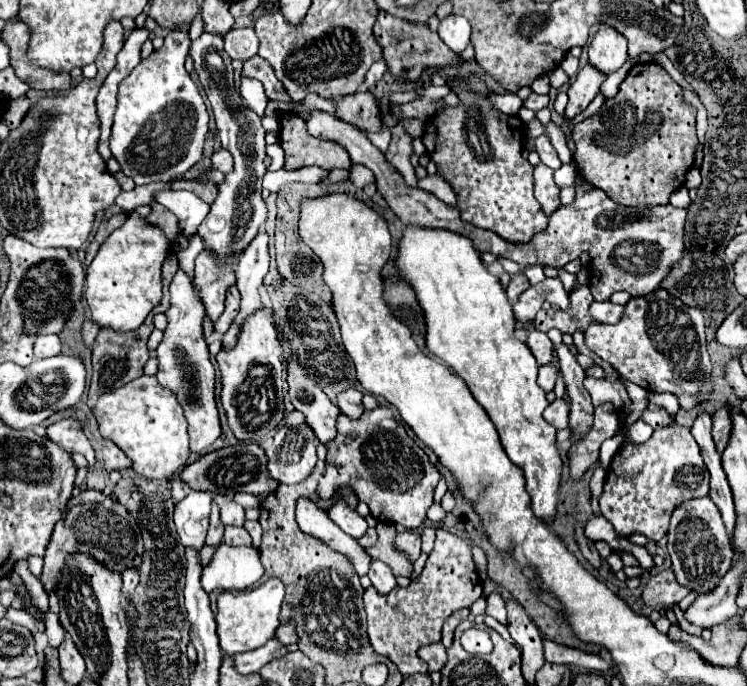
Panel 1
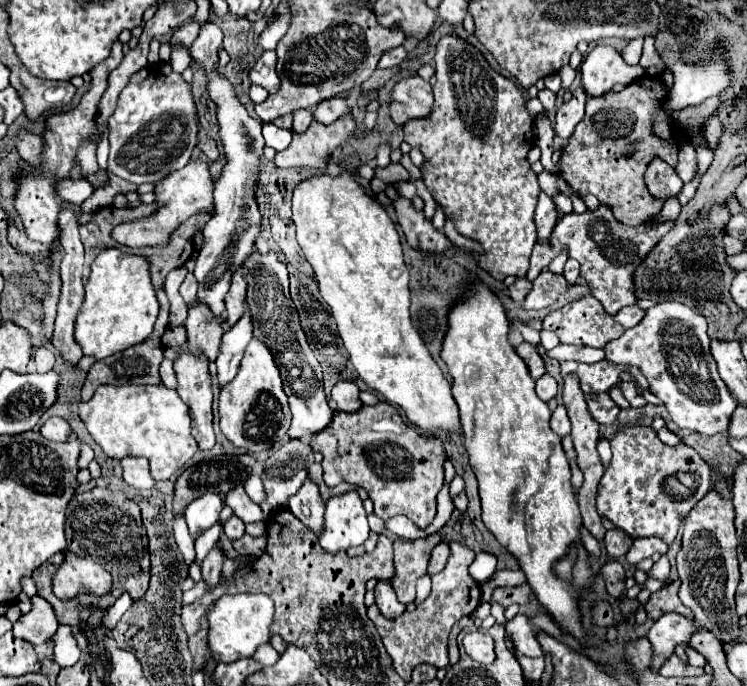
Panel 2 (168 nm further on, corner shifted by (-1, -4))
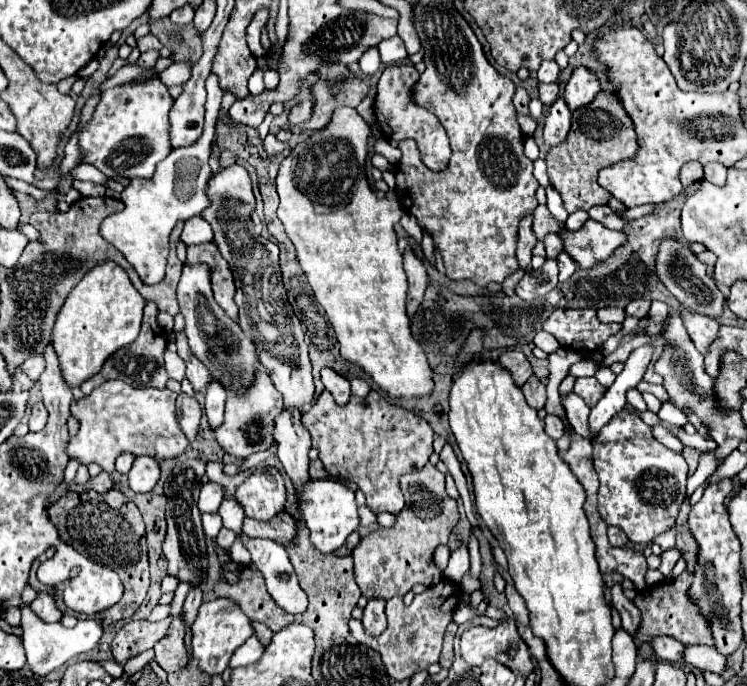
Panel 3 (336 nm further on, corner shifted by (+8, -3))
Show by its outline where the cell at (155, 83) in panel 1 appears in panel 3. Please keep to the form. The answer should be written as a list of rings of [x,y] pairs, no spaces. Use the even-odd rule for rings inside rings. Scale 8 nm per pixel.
[[[160,78],[142,84],[122,84],[100,94],[92,120],[78,134],[78,146],[84,154],[82,164],[96,166],[108,178],[150,178],[160,160],[170,154],[168,112],[172,106],[168,88]]]

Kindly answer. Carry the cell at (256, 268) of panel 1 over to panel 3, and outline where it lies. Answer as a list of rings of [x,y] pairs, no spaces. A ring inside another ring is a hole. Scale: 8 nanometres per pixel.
[[[212,382],[210,390],[206,390],[206,416],[210,430],[216,430],[224,422],[224,404],[226,404],[226,390]]]

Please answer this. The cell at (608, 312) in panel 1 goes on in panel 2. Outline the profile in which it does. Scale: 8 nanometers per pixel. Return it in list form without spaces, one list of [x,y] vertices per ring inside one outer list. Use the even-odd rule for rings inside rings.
[[[637,305],[623,307],[621,311],[617,311],[617,313],[613,315],[613,321],[617,321],[619,325],[623,325],[625,329],[635,327],[635,325],[639,323],[639,319],[643,319],[643,309],[639,309]]]

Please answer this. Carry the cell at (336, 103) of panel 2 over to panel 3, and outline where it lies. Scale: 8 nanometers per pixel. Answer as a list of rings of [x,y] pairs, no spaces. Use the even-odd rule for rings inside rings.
[[[302,100],[302,102],[298,102],[298,104],[290,110],[290,114],[288,114],[288,124],[290,124],[290,126],[298,126],[298,124],[306,122],[306,118],[310,118],[310,114],[312,114],[312,100]]]

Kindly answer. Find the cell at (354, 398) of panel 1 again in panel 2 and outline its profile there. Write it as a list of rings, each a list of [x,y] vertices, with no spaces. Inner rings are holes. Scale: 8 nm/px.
[[[339,381],[333,391],[331,391],[331,401],[333,401],[333,407],[339,409],[339,411],[345,411],[345,413],[355,413],[363,407],[361,399],[359,399],[359,389],[355,383],[349,383],[349,381]]]

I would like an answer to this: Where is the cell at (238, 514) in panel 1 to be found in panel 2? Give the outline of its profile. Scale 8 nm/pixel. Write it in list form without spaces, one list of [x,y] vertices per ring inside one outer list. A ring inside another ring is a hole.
[[[233,515],[229,517],[225,523],[223,523],[223,533],[229,537],[229,539],[239,539],[243,533],[245,533],[245,523]]]

